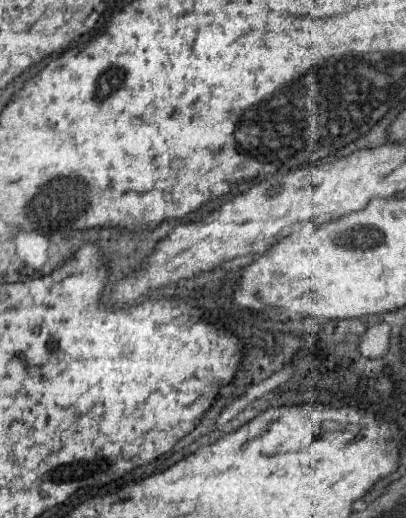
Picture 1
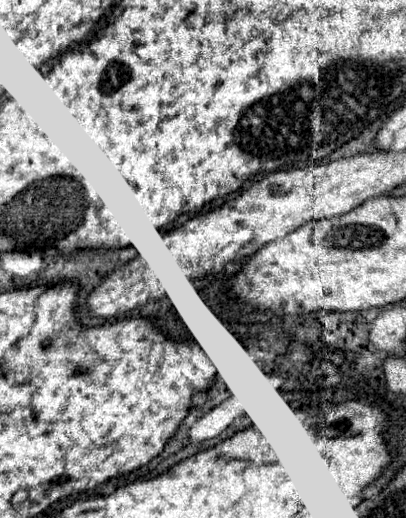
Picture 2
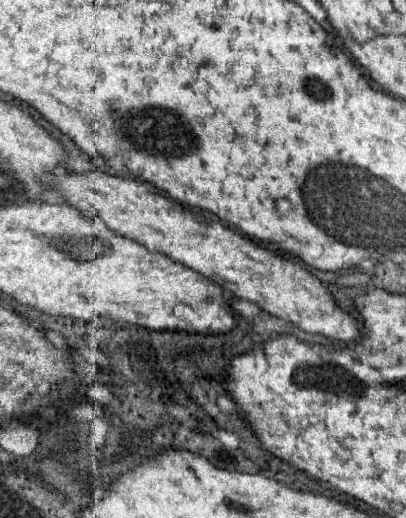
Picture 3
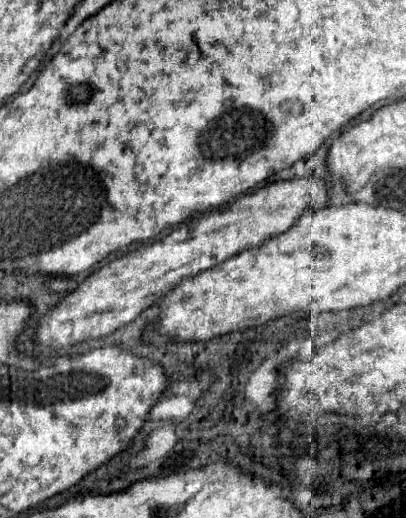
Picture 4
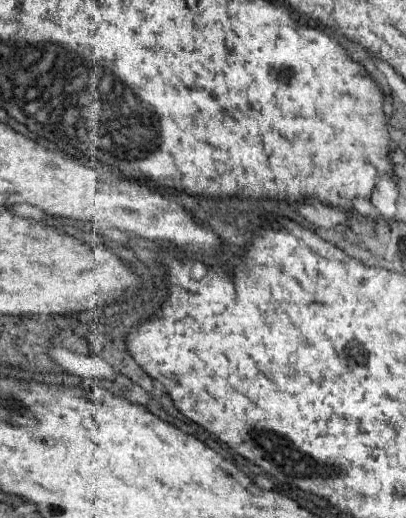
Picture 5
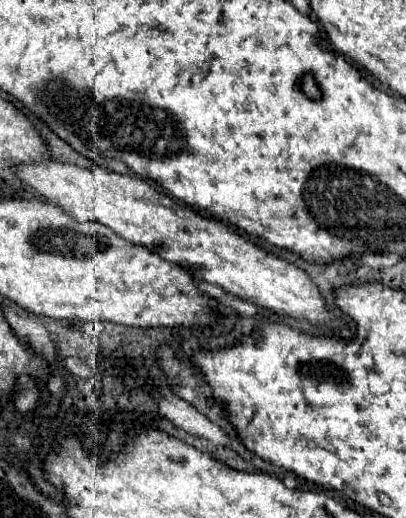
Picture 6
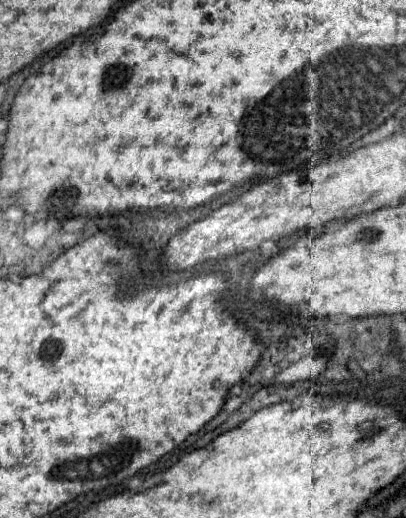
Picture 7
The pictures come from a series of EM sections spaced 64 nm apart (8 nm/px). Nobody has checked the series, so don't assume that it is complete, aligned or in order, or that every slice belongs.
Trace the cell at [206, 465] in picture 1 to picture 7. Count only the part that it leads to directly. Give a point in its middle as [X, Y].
[294, 474]

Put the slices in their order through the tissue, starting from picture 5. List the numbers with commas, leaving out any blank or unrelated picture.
5, 7, 1, 2, 6, 3, 4

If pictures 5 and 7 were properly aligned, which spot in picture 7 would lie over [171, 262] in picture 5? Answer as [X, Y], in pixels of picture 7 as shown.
[234, 262]

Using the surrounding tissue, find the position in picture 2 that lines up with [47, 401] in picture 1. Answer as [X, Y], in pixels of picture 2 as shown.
[35, 409]

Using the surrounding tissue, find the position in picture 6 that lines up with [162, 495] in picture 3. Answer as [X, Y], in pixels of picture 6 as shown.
[162, 495]

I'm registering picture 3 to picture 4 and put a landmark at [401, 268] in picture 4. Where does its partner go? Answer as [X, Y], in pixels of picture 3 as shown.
[4, 268]

